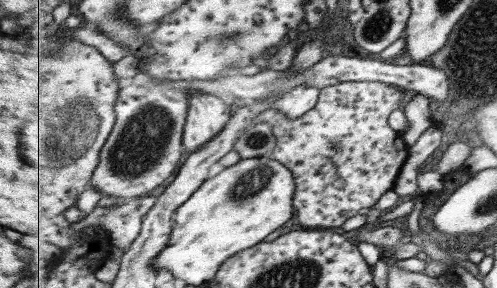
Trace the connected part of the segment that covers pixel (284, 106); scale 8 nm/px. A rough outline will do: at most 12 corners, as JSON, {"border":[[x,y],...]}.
{"border":[[296,85],[272,102],[278,116],[298,119],[316,107],[321,89]]}

